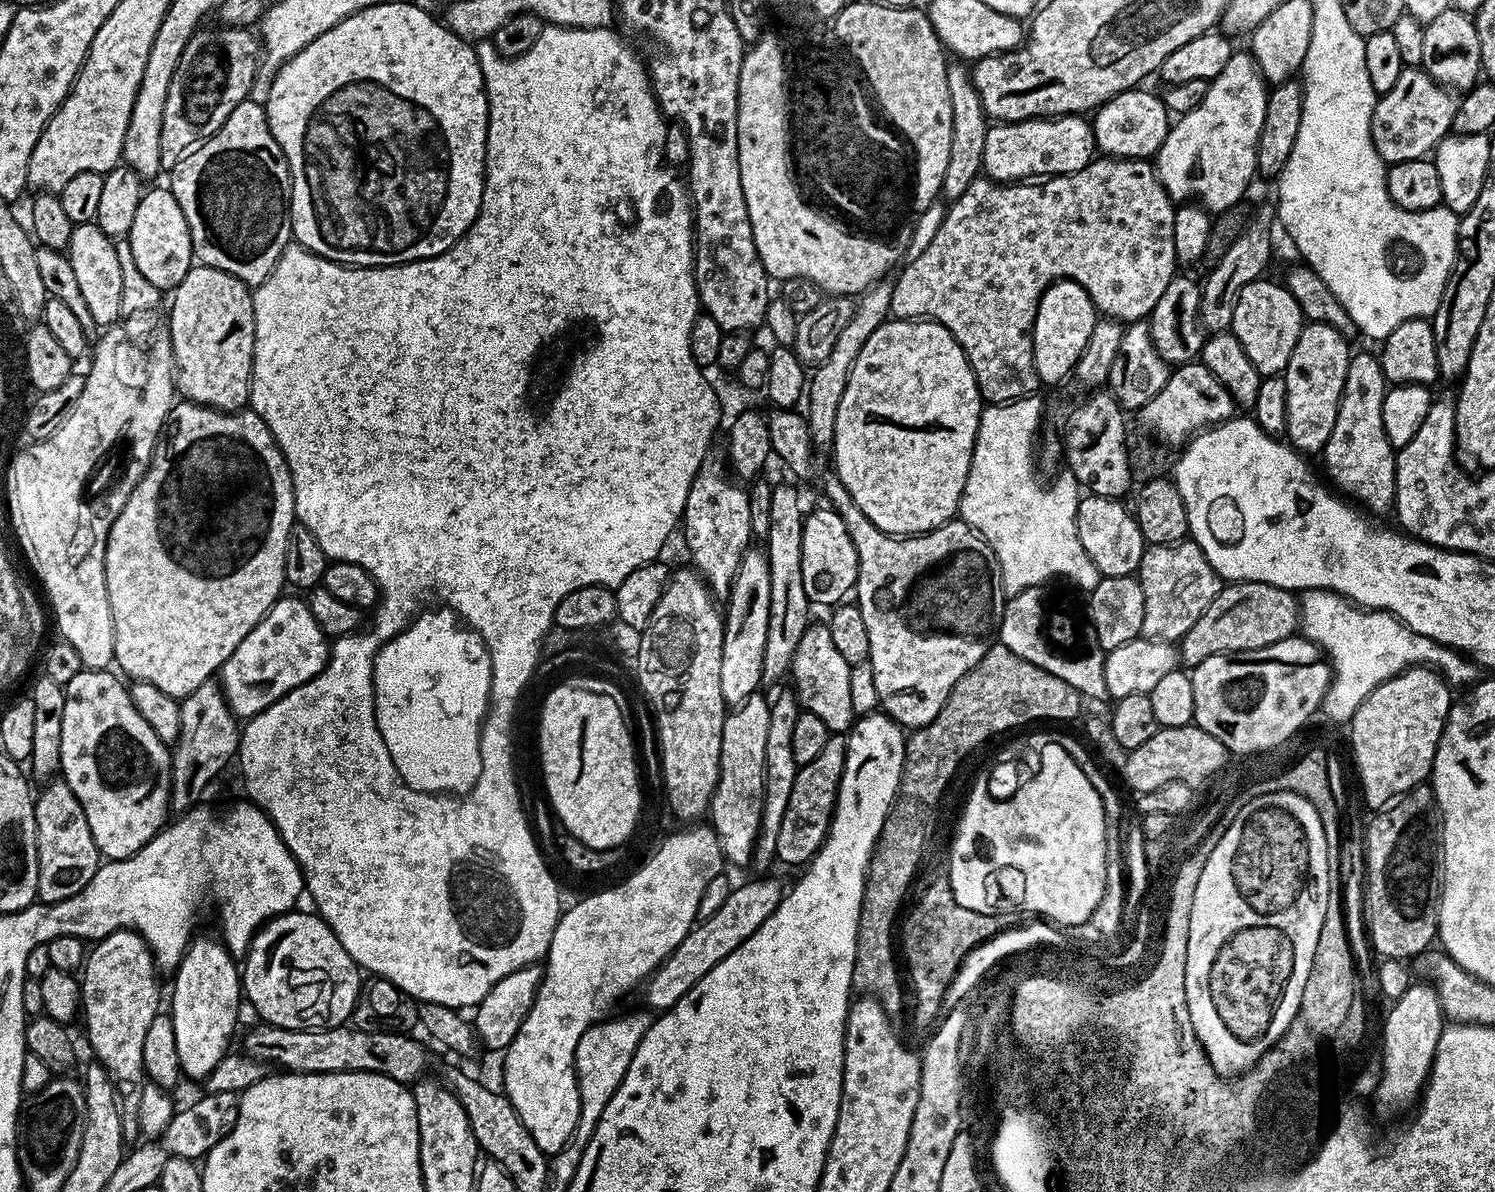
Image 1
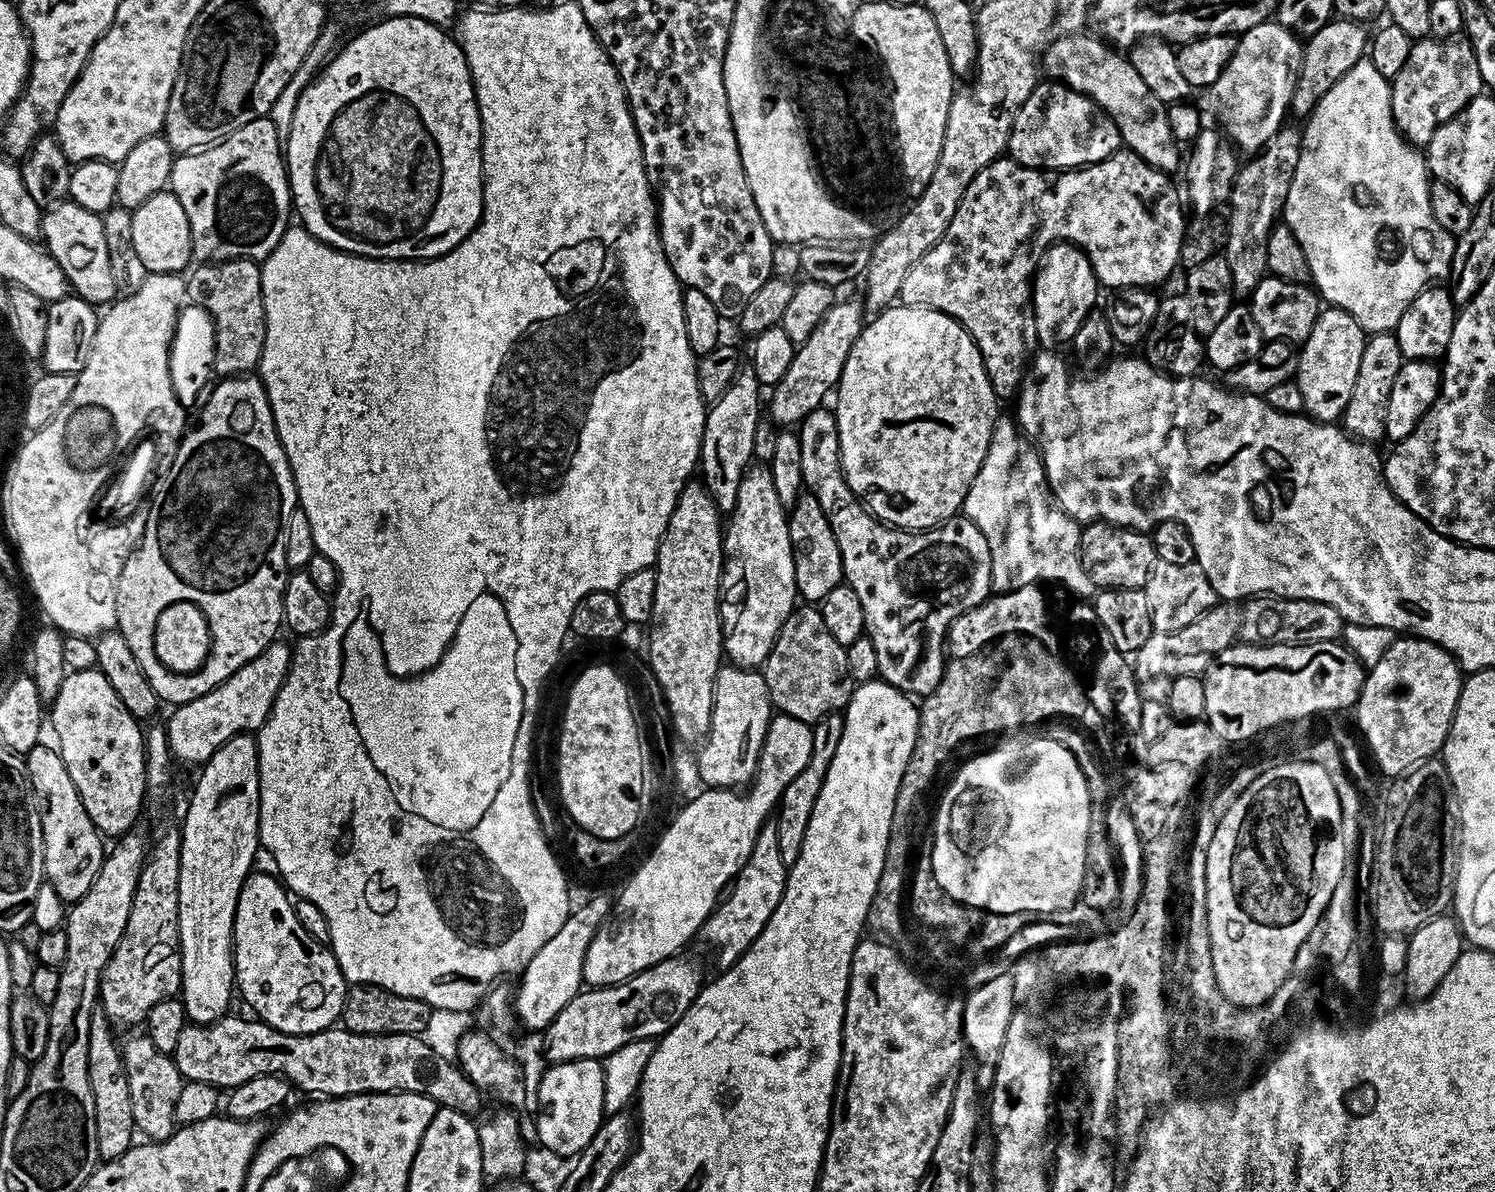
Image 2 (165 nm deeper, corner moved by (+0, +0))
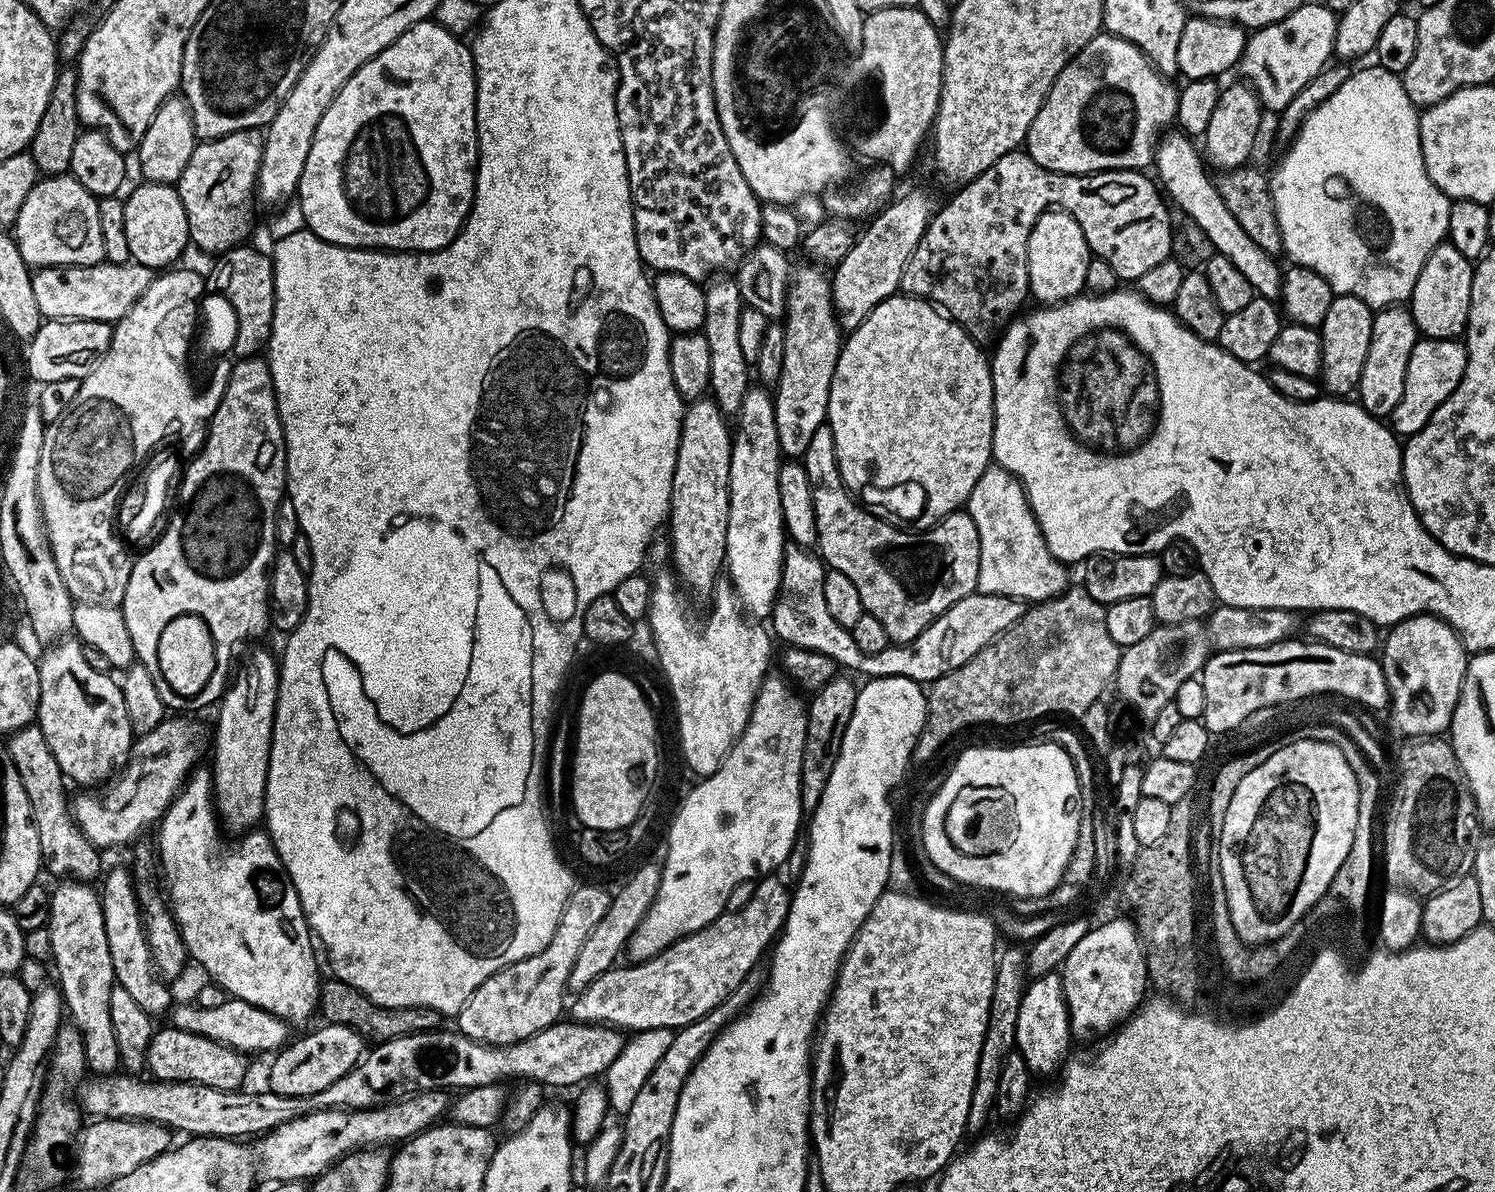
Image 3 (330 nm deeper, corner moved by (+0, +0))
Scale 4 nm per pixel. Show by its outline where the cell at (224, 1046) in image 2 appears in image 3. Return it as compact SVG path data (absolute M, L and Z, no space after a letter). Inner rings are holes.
M171 1026L157 1027L152 1033L147 1051L146 1068L160 1082L190 1082L210 1086L214 1090L235 1092L241 1087L248 1072L249 1057L235 1052L225 1044L214 1042L202 1034L190 1034Z

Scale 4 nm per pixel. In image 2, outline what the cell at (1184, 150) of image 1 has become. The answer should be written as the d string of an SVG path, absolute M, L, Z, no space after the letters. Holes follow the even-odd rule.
M1265 22L1254 26L1237 39L1234 54L1226 70L1222 70L1218 82L1212 84L1210 95L1216 99L1216 116L1221 124L1219 127L1241 153L1255 154L1262 151L1266 142L1270 142L1270 138L1274 138L1276 131L1285 123L1284 115L1287 117L1290 112L1294 86L1303 57L1301 37L1289 28L1283 28L1279 22Z

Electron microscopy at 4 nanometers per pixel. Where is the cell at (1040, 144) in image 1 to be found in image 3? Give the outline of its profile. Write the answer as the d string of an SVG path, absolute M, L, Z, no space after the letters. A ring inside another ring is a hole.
M1098 34L1052 83L1034 122L1030 122L1026 151L1038 166L1062 174L1088 176L1091 172L1144 170L1155 161L1158 137L1175 121L1177 106L1177 85L1161 76L1138 46L1111 34Z

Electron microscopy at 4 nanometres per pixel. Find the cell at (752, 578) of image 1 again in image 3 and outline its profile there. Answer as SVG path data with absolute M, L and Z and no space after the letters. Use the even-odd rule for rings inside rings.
M761 386L749 387L734 417L724 568L741 609L756 620L764 620L771 615L780 589L781 566L786 547L782 502L778 502L781 463L773 395L769 389Z

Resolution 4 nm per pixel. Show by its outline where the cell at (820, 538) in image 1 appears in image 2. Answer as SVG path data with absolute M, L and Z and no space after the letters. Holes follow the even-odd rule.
M805 490L796 499L788 512L788 526L799 599L804 602L819 602L826 598L826 594L830 594L830 590L834 590L834 586L838 586L844 580L844 567L838 542L834 538L834 530L830 530L830 522L826 522L826 513L812 492Z

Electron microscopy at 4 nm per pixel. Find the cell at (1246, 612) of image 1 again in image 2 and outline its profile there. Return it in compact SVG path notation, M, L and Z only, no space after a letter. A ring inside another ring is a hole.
M1261 594L1245 599L1239 639L1245 644L1313 644L1339 641L1344 634L1344 615L1334 606L1317 600L1290 600L1286 596Z

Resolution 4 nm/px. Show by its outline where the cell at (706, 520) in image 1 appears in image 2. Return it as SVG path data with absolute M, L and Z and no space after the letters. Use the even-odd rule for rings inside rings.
M751 366L741 367L722 398L711 401L704 417L704 433L700 439L698 476L714 498L721 513L730 514L738 502L738 486L753 463L755 426L762 419L762 386Z

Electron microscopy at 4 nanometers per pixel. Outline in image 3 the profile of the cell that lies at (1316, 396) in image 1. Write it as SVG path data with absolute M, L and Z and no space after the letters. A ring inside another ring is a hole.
M1333 295L1330 310L1326 310L1326 318L1319 326L1322 346L1319 379L1323 391L1329 397L1348 398L1357 391L1362 366L1366 366L1366 350L1370 350L1370 334L1374 330L1373 315L1374 309L1366 306L1362 298Z

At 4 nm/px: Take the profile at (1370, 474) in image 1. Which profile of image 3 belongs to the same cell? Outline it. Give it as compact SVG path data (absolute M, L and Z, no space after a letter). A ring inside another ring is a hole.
M1404 306L1379 309L1372 321L1374 330L1370 334L1370 350L1366 350L1366 366L1362 366L1360 375L1358 403L1371 416L1388 418L1402 399L1402 390L1406 390L1406 366L1410 363L1418 333L1411 311Z

